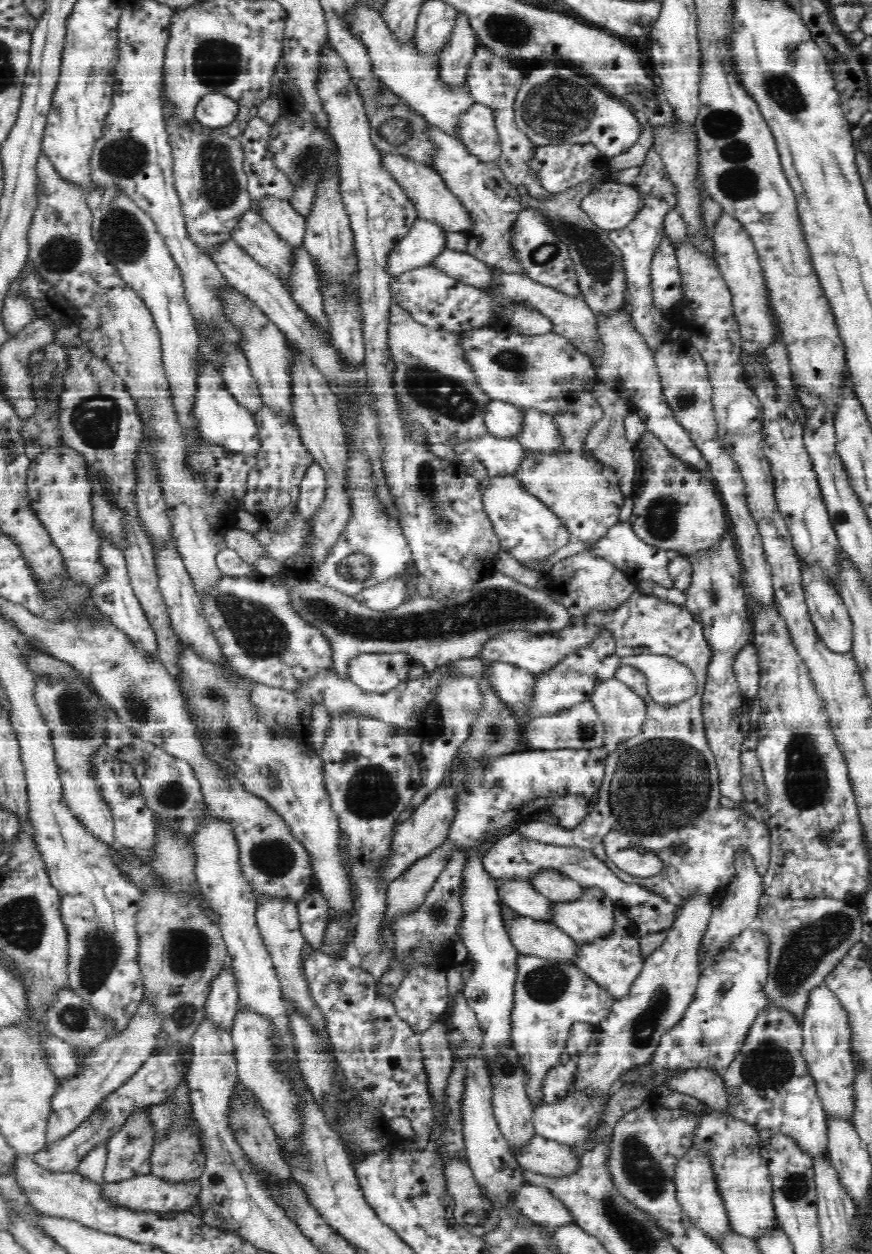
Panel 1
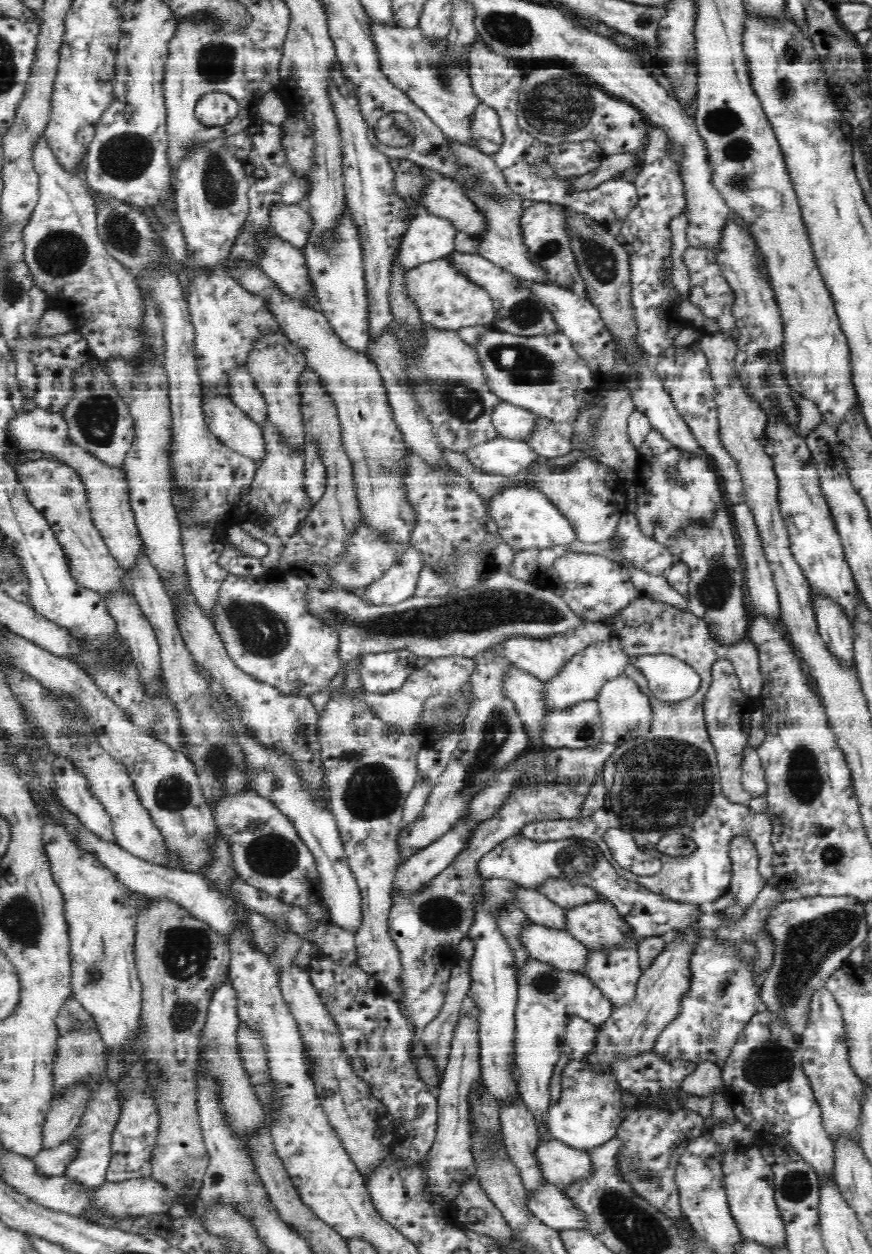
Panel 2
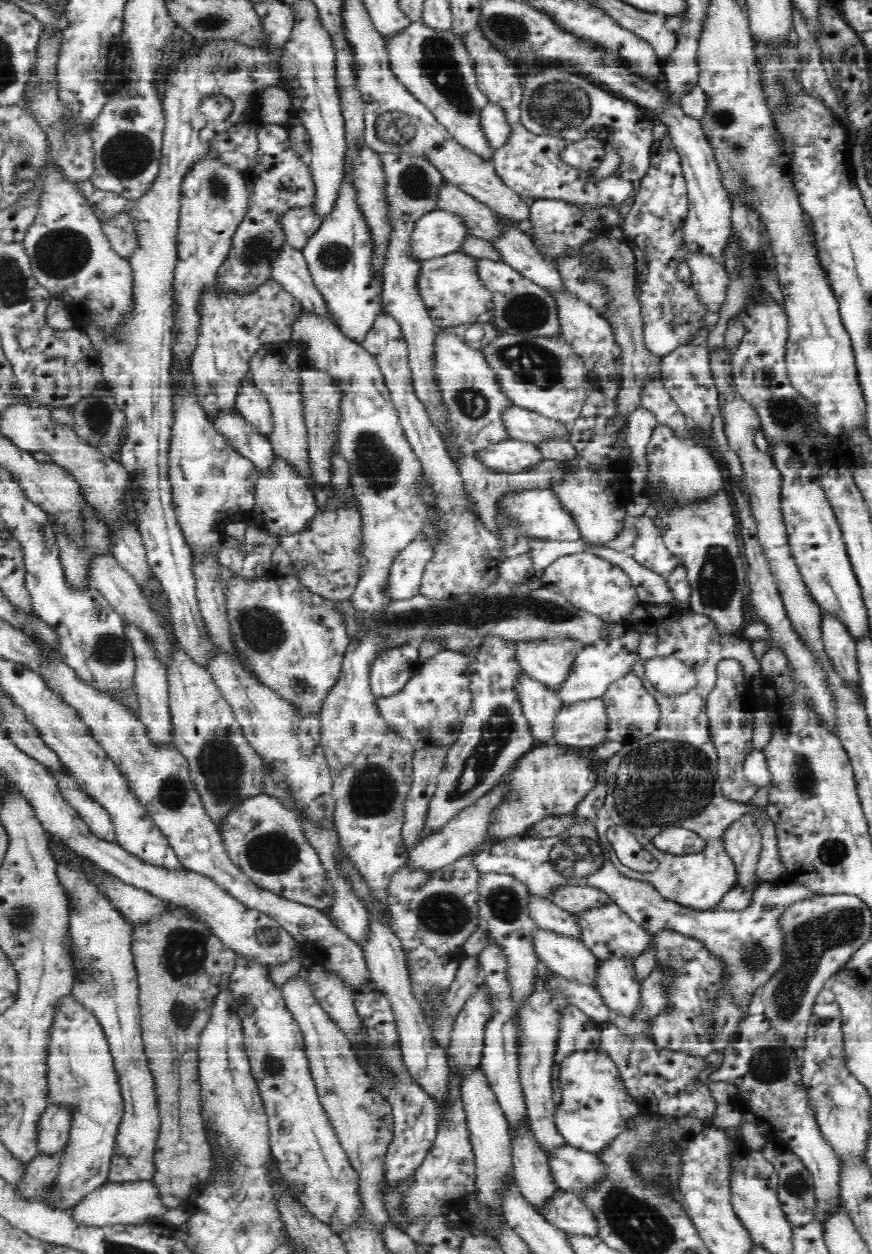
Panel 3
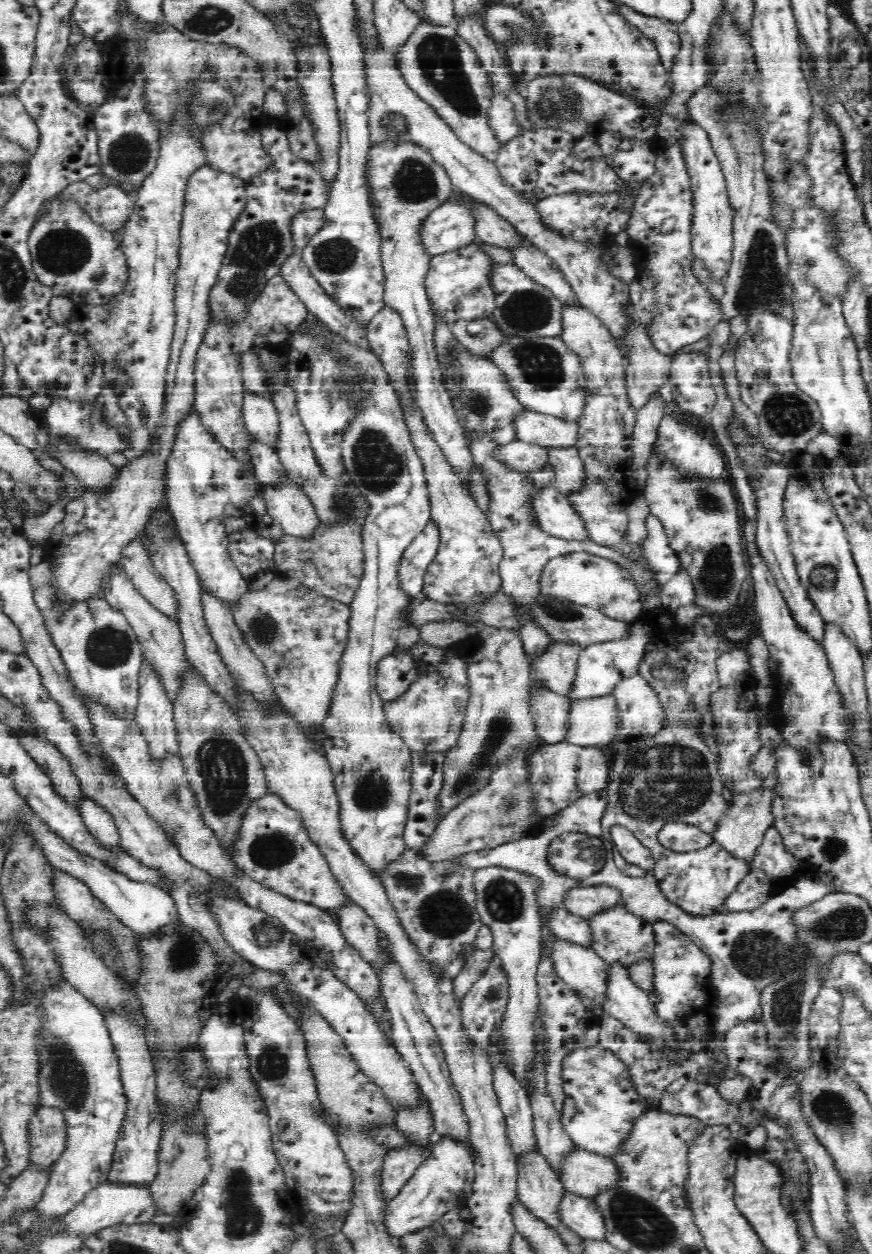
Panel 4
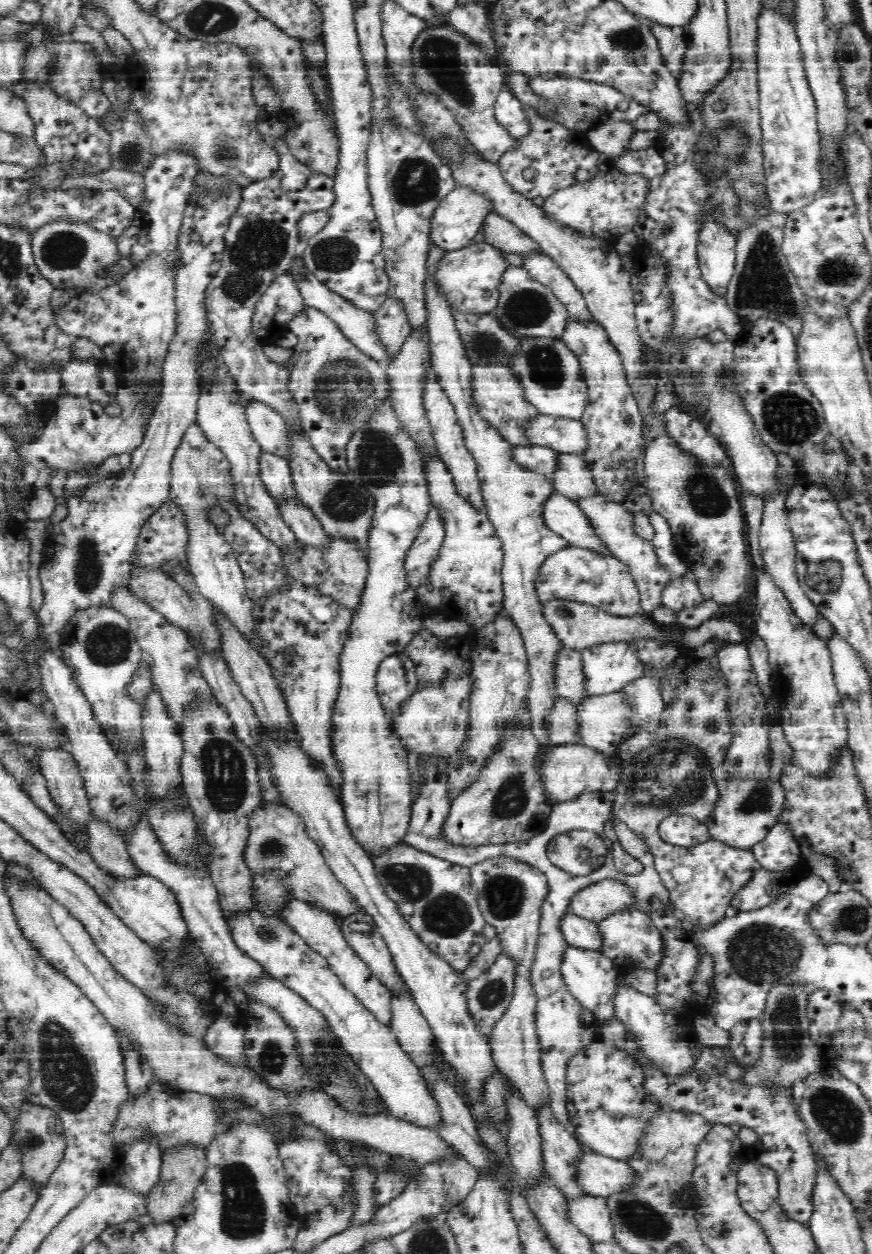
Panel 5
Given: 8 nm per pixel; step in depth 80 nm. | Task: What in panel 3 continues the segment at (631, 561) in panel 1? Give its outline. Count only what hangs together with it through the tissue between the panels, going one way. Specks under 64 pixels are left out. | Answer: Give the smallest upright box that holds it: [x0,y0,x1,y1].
[625,513,681,575]

